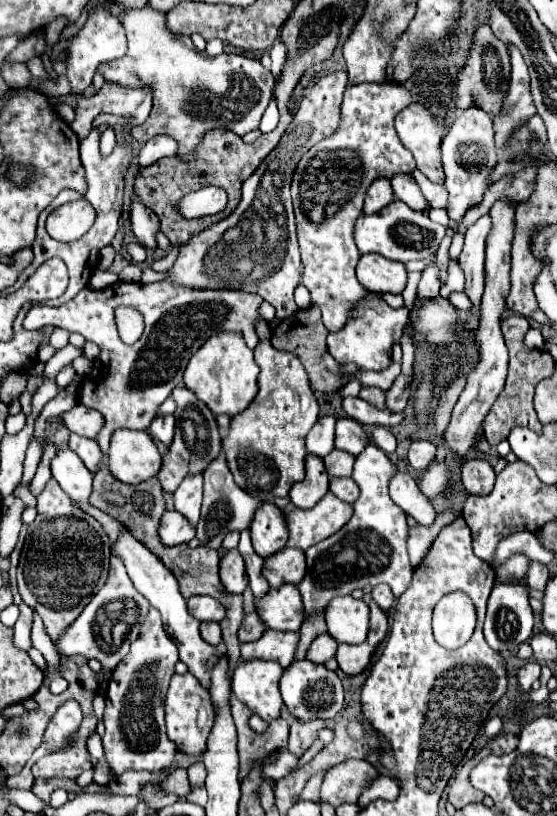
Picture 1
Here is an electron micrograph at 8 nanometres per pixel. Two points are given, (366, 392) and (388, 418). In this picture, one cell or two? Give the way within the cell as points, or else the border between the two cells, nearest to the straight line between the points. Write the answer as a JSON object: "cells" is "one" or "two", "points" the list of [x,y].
{"cells":"two","points":[[358,396],[366,400],[366,402],[373,404],[375,408],[378,408],[379,410],[386,409]]}

